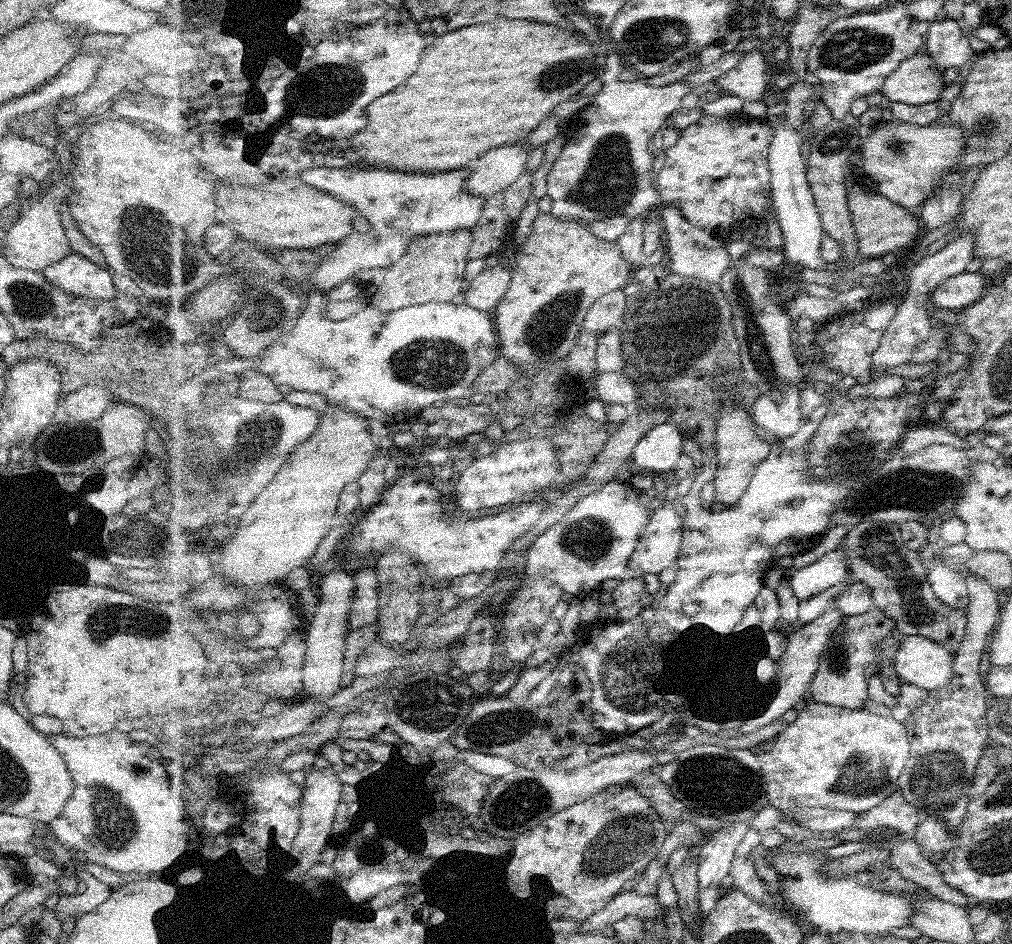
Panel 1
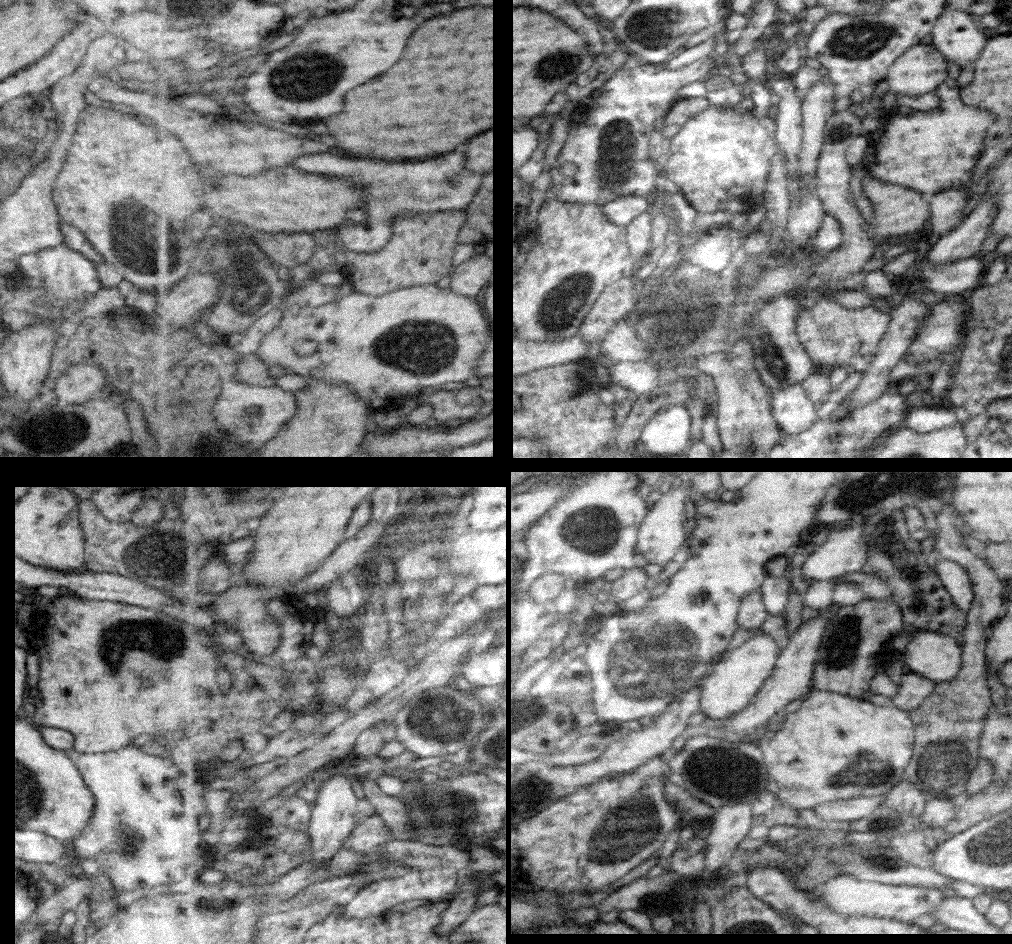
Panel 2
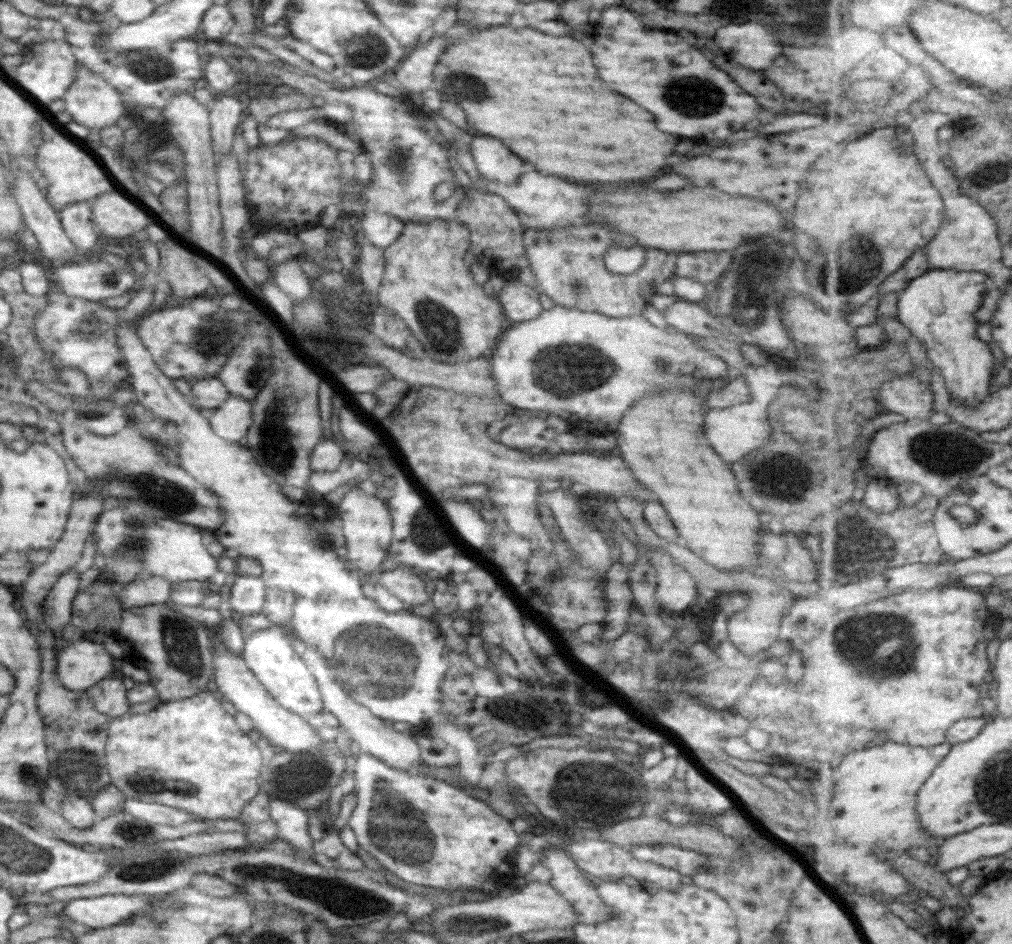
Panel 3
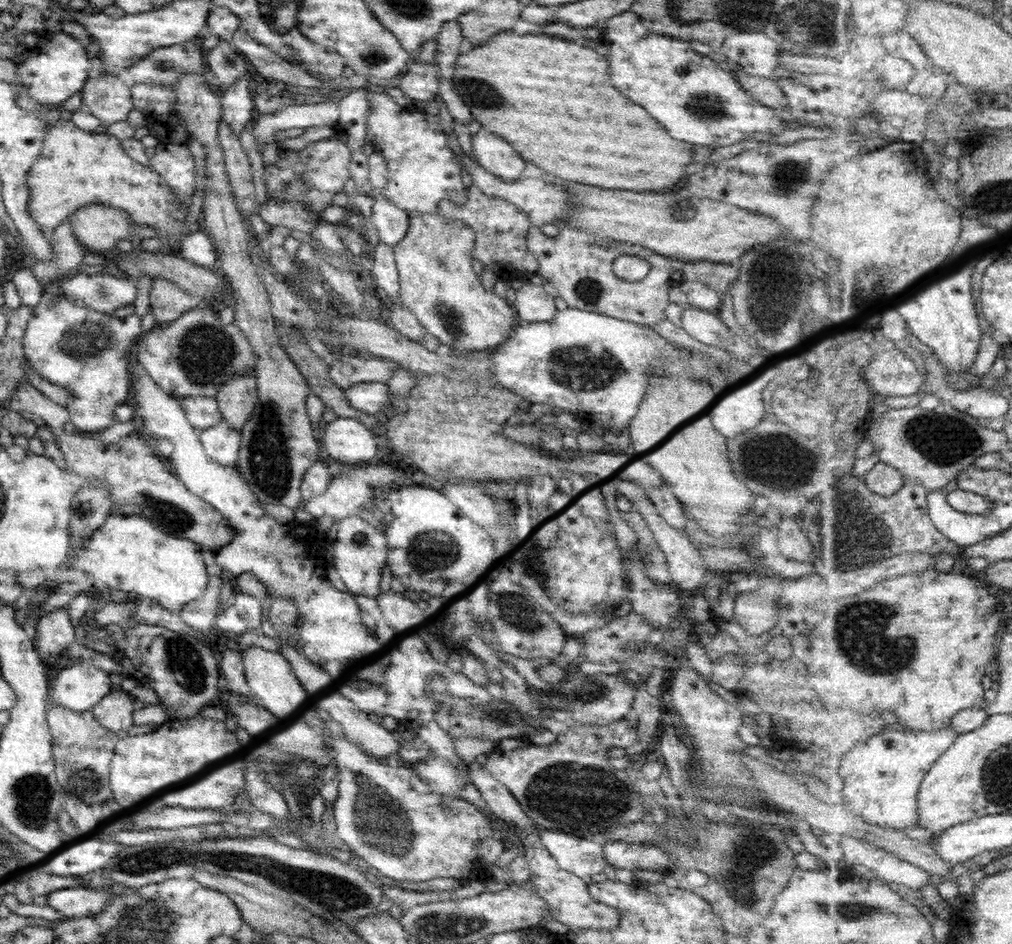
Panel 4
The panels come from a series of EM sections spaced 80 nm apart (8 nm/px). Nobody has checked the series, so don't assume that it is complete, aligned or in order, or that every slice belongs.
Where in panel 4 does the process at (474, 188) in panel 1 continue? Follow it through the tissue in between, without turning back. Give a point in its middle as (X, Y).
(491, 152)

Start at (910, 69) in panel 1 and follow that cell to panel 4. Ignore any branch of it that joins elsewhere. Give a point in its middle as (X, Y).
(107, 97)

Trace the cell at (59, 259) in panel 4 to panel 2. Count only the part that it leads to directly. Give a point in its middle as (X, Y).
(947, 207)

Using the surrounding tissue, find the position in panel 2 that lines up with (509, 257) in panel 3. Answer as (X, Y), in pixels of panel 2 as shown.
(482, 235)

